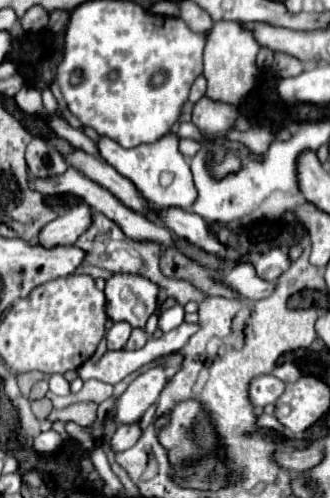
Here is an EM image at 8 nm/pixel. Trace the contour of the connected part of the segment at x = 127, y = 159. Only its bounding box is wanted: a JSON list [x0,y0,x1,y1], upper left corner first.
[97,132,197,210]

